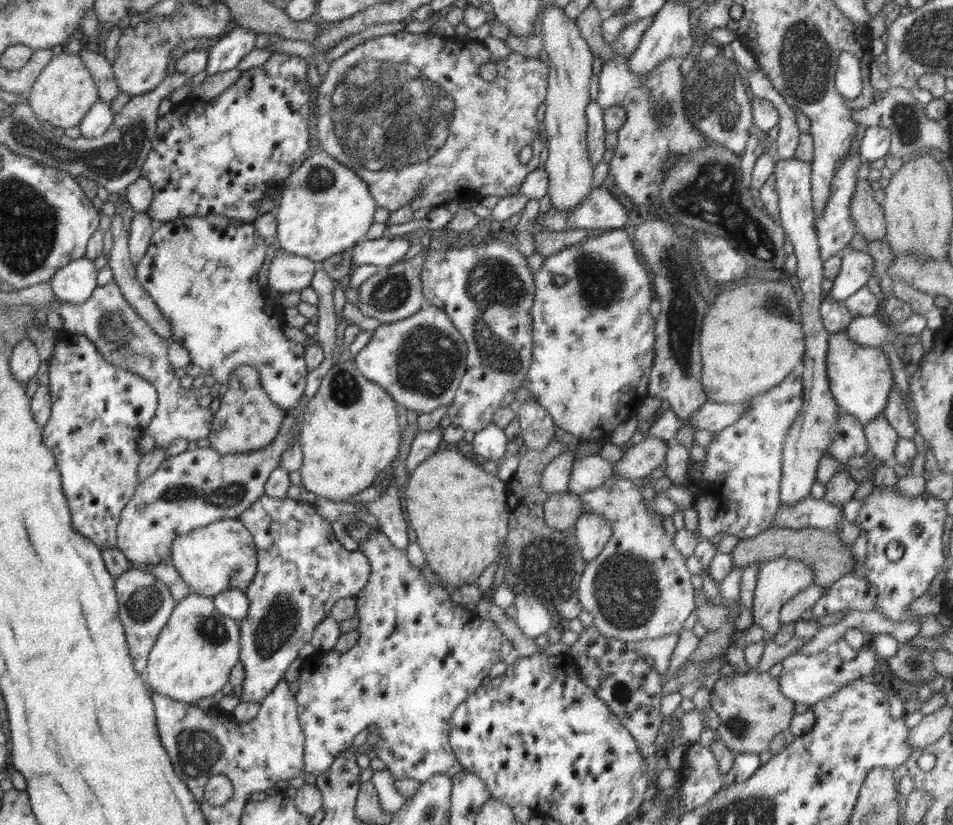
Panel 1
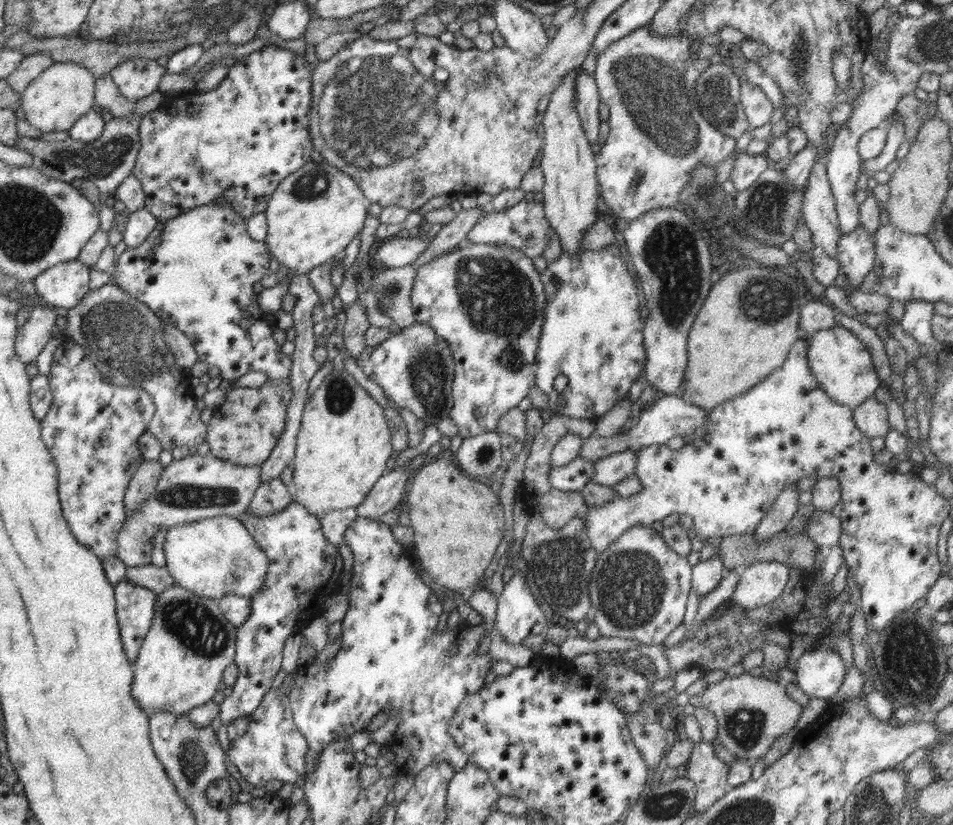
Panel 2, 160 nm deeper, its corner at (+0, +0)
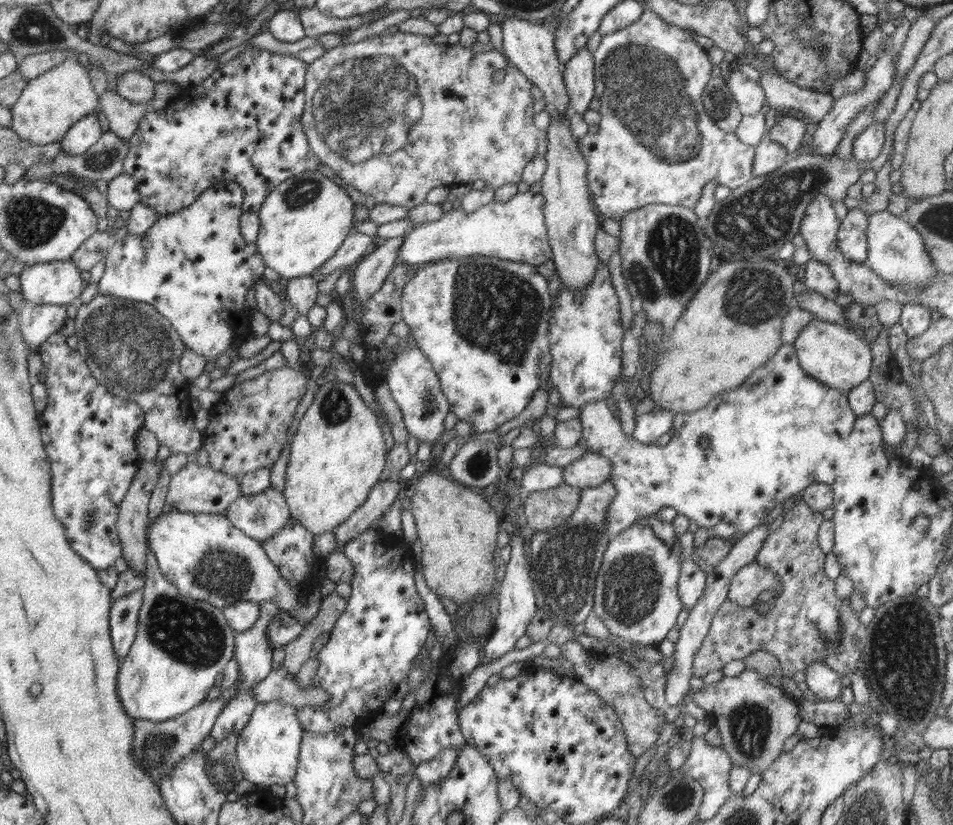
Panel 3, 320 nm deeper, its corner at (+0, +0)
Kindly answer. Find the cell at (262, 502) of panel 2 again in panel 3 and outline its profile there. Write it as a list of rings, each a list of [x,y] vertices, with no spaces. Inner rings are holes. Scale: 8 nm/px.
[[[271,486],[258,494],[237,498],[225,515],[238,530],[259,543],[272,538],[291,520],[283,492]]]

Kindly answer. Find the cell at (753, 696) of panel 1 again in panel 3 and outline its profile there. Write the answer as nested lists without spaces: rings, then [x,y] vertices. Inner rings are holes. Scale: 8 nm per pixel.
[[[748,668],[736,676],[723,676],[718,682],[704,684],[692,698],[693,702],[712,719],[712,724],[718,726],[722,739],[720,746],[728,753],[733,766],[741,766],[760,775],[780,756],[785,743],[796,734],[798,724],[803,720],[798,702],[792,701],[780,687],[768,683],[767,677]]]

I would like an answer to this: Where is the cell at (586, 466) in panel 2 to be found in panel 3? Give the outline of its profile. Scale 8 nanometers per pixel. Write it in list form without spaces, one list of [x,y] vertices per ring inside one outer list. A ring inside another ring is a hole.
[[[532,464],[531,468],[523,472],[522,480],[517,485],[520,485],[519,496],[524,496],[529,492],[551,489],[560,484],[564,484],[562,466]]]

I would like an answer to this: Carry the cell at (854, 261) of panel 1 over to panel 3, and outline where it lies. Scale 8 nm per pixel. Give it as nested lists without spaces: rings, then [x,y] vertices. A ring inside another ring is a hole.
[[[850,209],[848,216],[841,220],[837,233],[837,245],[840,252],[855,263],[864,263],[867,259],[867,216],[863,209]]]

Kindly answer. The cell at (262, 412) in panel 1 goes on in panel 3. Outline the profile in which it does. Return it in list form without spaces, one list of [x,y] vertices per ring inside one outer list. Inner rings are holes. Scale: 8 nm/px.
[[[286,366],[234,383],[210,410],[210,422],[201,433],[209,466],[238,479],[262,468],[271,468],[284,450],[296,406],[309,384],[304,368]]]

